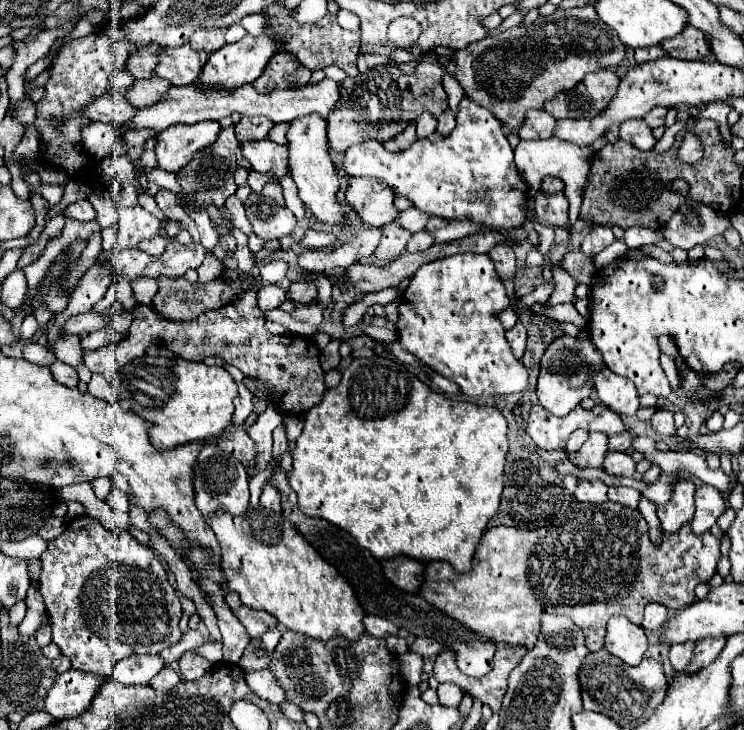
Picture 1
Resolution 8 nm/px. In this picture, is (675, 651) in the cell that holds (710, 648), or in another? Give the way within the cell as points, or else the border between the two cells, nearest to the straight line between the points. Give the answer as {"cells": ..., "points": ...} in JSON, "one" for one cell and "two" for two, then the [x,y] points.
{"cells":"two","points":[[682,672],[682,670],[685,670],[689,666],[689,663],[692,662],[695,644]]}

